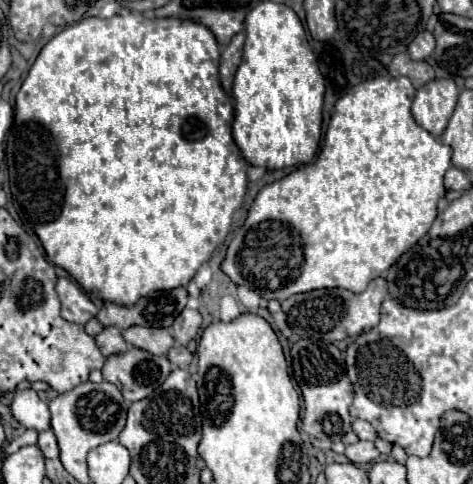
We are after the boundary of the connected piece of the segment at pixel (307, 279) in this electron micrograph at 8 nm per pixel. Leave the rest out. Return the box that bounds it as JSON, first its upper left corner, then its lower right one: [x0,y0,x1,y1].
[221,76,451,302]

